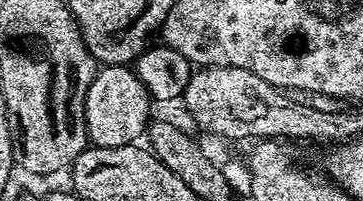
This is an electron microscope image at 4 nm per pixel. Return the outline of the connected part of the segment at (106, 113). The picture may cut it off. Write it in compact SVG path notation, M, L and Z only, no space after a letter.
M123 64L101 67L86 94L84 117L89 141L98 147L122 147L137 143L145 135L150 123L148 104L148 90L131 67Z

